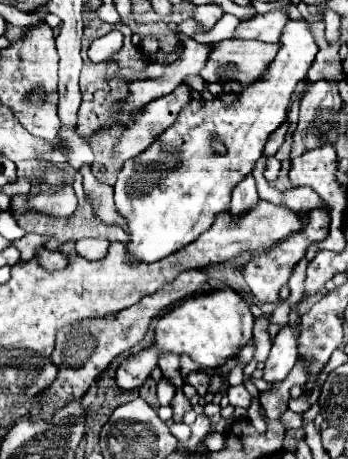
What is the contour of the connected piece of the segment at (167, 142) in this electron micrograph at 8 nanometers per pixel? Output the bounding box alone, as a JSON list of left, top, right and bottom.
[115,20,319,262]

